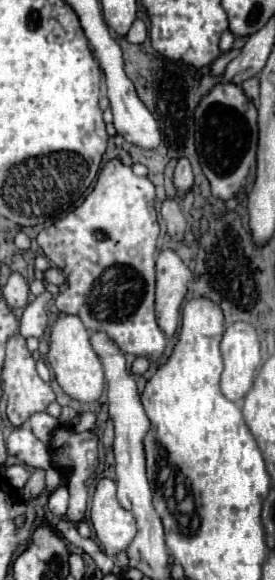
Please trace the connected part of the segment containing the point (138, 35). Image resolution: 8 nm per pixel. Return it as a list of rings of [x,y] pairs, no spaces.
[[[137,20],[125,38],[127,38],[127,42],[131,42],[131,44],[141,44],[141,42],[147,38],[147,28],[145,28],[145,24],[143,24],[141,20]]]

